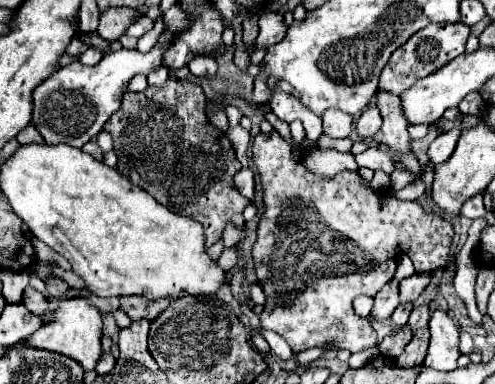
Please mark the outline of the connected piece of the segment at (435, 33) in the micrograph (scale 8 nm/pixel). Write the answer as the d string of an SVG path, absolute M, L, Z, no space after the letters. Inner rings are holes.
M454 22L454 24L428 24L426 28L422 28L414 36L410 36L410 40L406 44L402 44L390 56L388 64L384 66L384 70L380 74L378 90L380 92L398 94L398 92L410 88L416 80L420 80L420 78L436 72L446 62L454 60L456 56L460 56L460 52L464 52L468 34L470 34L470 28L466 24L462 24L462 22Z

